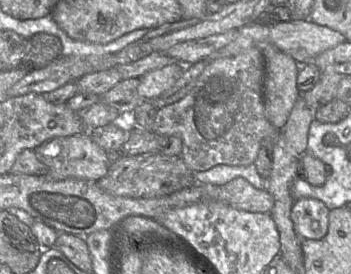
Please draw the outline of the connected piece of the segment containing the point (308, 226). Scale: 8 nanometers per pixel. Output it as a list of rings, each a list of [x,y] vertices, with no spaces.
[[[300,198],[294,201],[291,219],[301,239],[319,240],[328,232],[330,209],[316,198]]]

